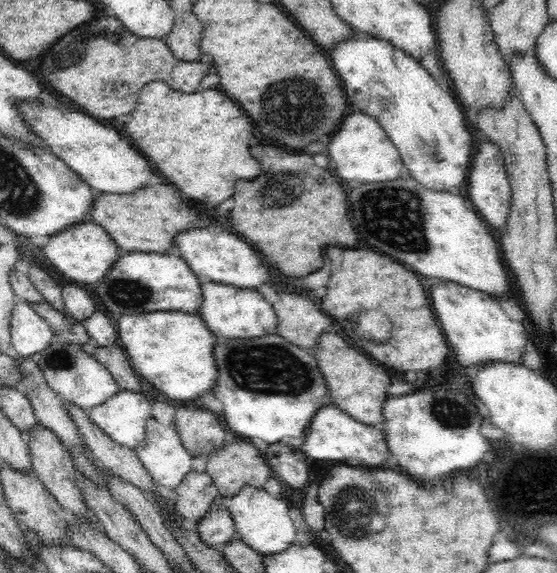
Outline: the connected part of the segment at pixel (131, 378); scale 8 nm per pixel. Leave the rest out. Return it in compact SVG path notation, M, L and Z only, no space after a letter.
M87 343L82 345L82 350L107 367L107 370L118 384L119 390L143 394L140 377L133 370L129 356L120 345L109 347L91 347Z

